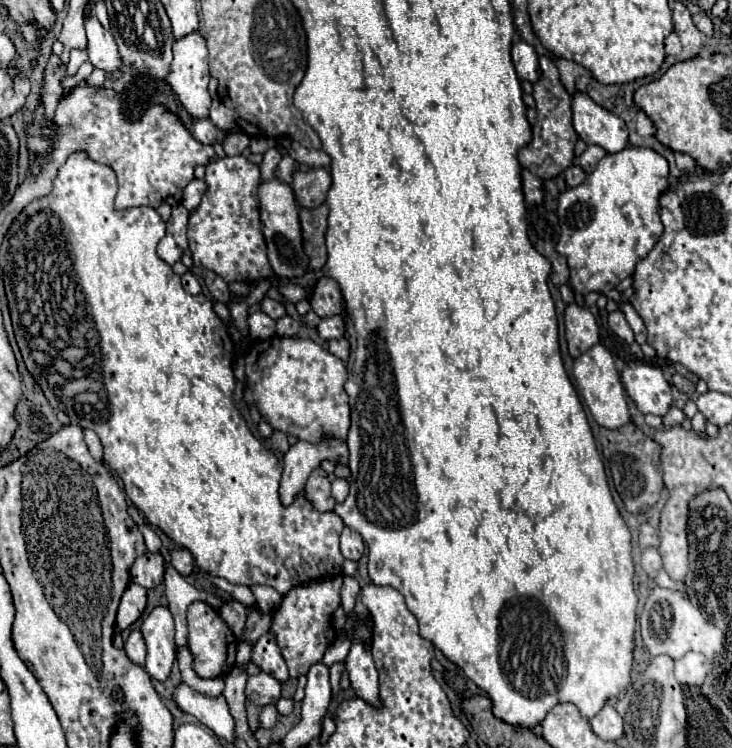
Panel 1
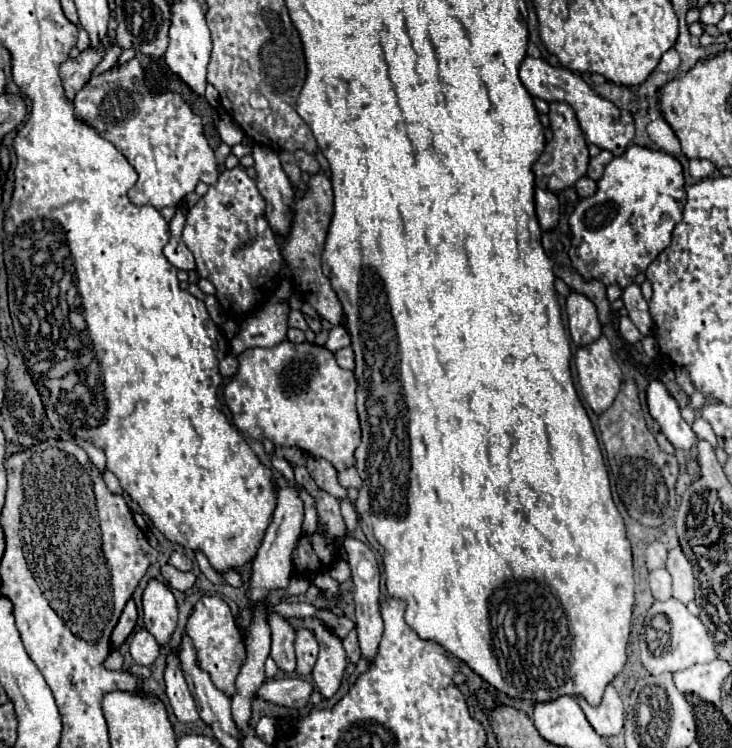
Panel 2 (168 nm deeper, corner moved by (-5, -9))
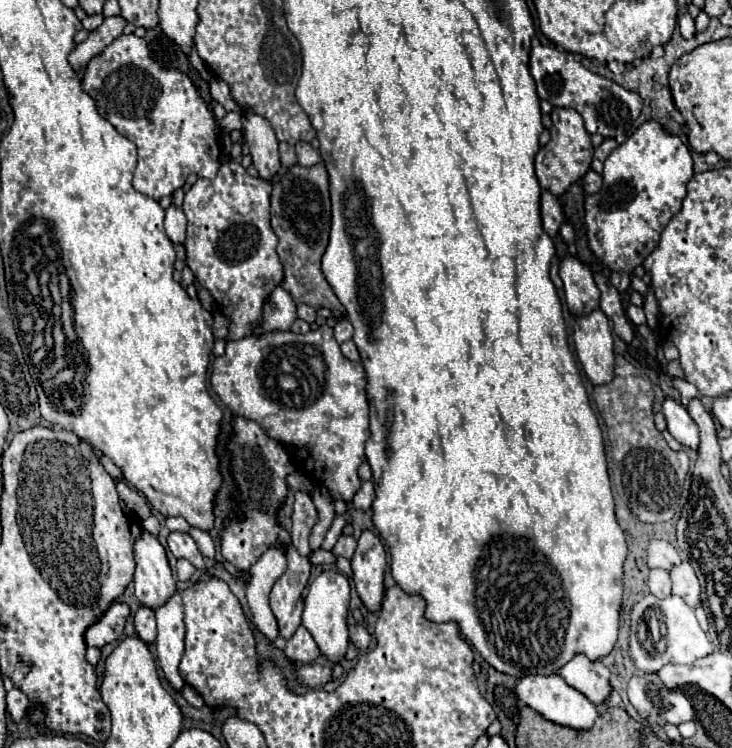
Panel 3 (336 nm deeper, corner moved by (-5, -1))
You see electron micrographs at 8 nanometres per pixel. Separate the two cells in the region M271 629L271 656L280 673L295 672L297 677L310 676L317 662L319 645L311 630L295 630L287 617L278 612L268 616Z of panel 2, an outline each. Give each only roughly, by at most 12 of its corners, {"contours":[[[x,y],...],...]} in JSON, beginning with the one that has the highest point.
{"contours":[[[278,612],[268,616],[271,656],[280,673],[295,672],[295,628]],[[309,629],[297,630],[297,677],[310,676],[319,653]]]}

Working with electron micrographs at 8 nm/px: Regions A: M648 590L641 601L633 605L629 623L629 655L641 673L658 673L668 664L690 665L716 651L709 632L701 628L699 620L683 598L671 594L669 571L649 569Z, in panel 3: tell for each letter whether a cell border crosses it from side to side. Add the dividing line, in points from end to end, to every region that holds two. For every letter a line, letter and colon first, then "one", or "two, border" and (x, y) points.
A: two, border (647, 592), (661, 598), (671, 594)

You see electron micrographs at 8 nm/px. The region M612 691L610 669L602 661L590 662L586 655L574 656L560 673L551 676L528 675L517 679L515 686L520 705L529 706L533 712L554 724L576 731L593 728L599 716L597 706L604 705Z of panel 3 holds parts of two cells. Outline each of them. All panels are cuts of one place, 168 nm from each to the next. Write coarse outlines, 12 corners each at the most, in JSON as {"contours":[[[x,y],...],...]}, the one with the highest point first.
{"contours":[[[574,656],[559,675],[596,707],[613,691],[602,661]],[[559,673],[517,679],[515,694],[544,719],[590,730],[599,716]]]}

